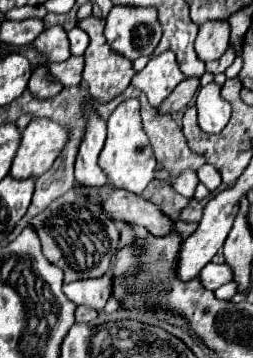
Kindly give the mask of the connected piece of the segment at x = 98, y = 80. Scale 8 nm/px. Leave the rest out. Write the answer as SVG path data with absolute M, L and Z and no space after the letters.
M87 17L87 19L81 19L81 21L77 23L77 27L81 27L83 31L87 31L89 39L91 39L91 41L89 41L89 47L87 47L87 51L85 51L83 81L87 83L89 93L91 93L97 101L107 103L109 99L117 97L117 95L131 83L135 71L133 71L129 59L125 59L123 55L119 55L117 51L113 51L113 49L109 47L109 43L105 41L105 35L103 35L103 25L105 25L105 21L99 19L99 17Z

